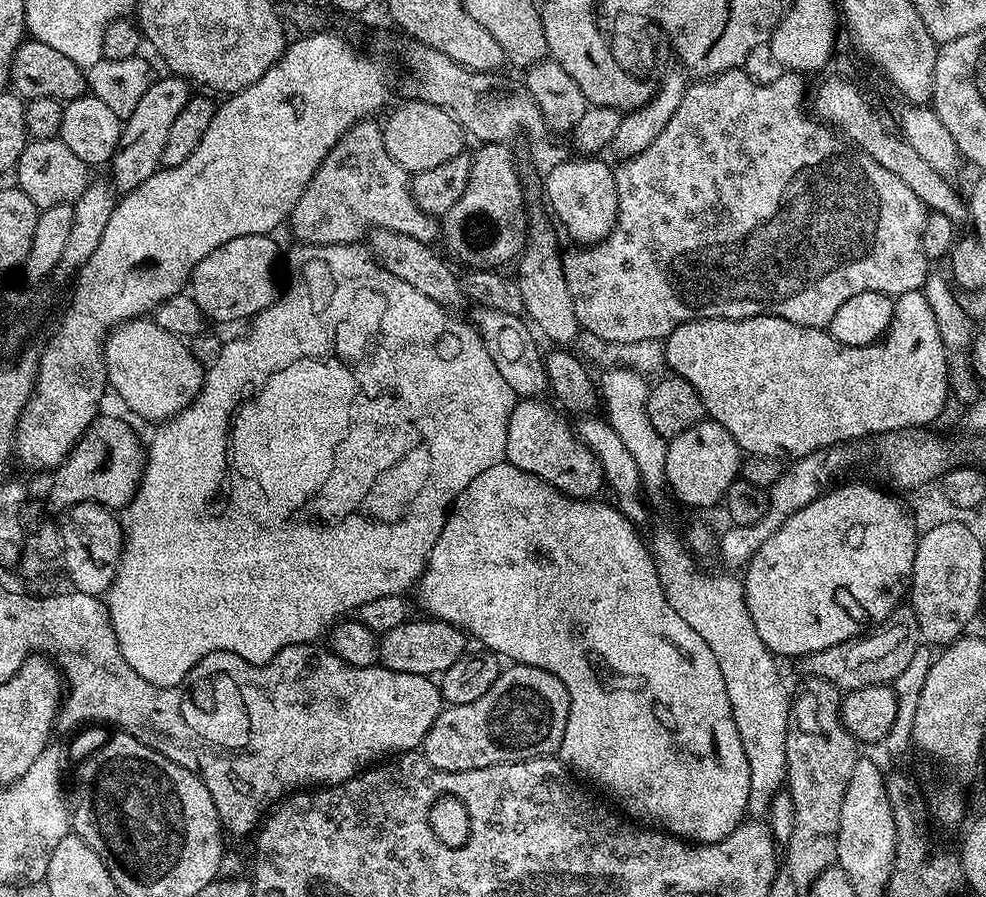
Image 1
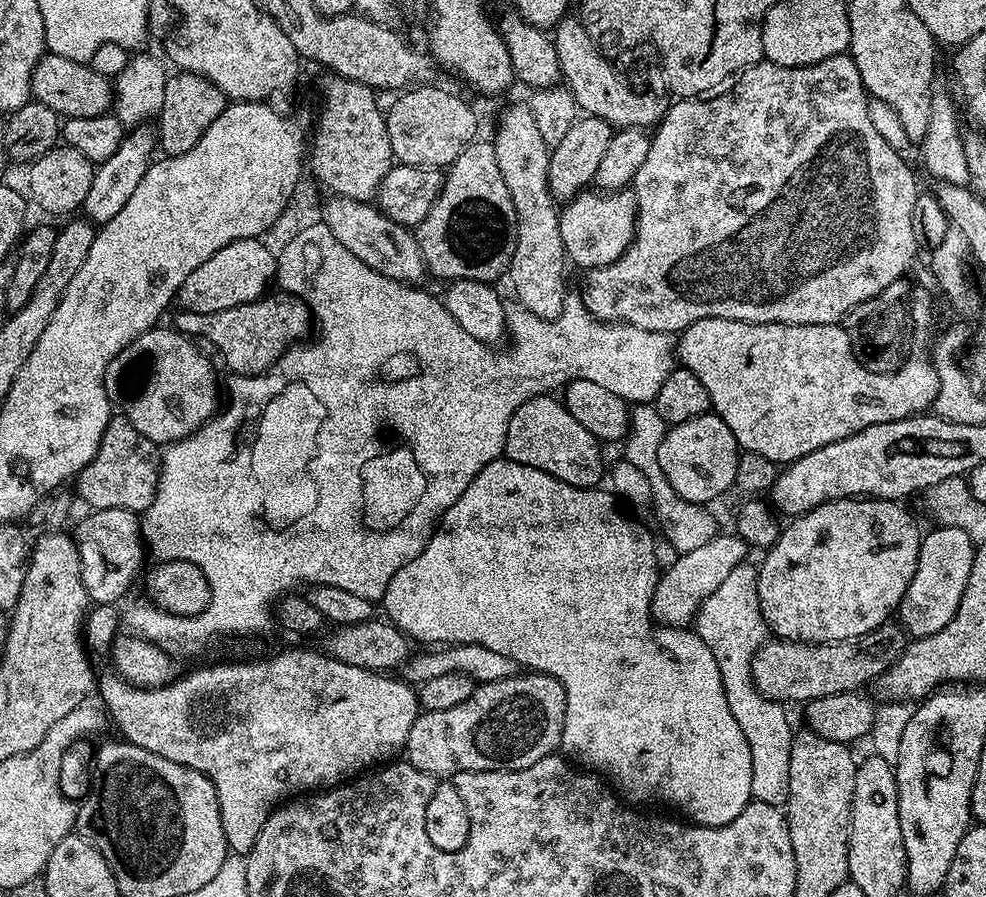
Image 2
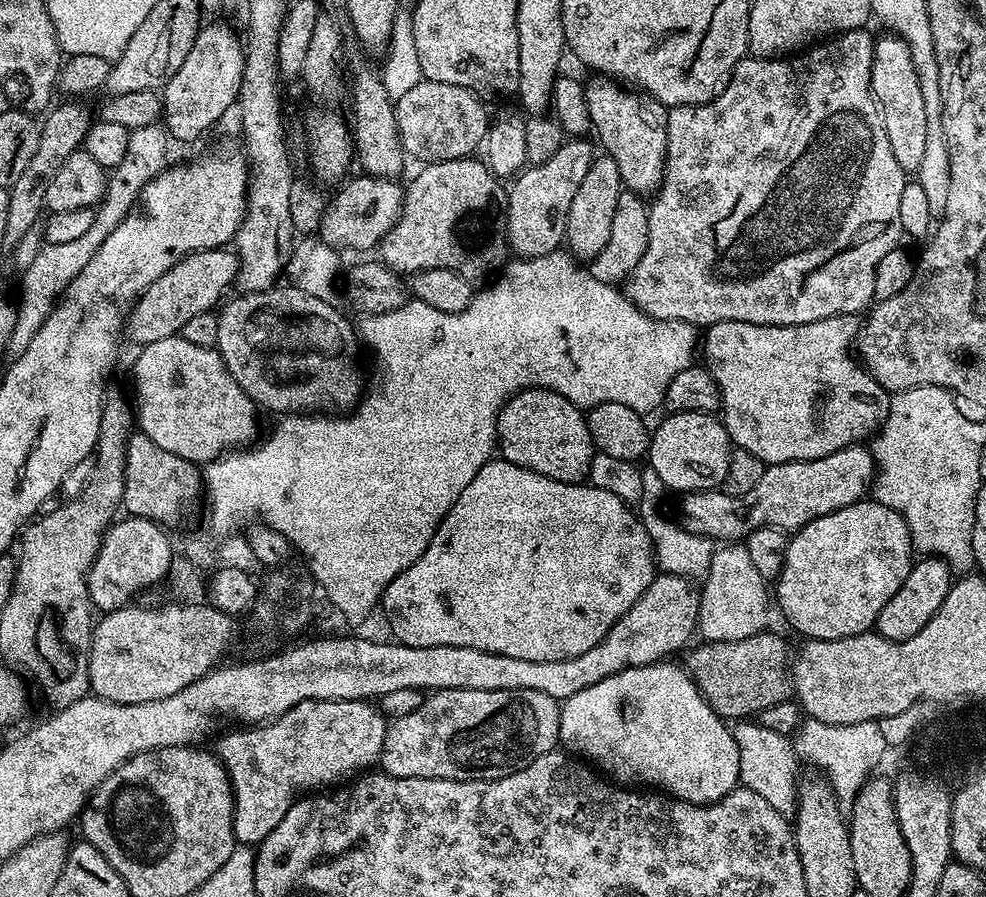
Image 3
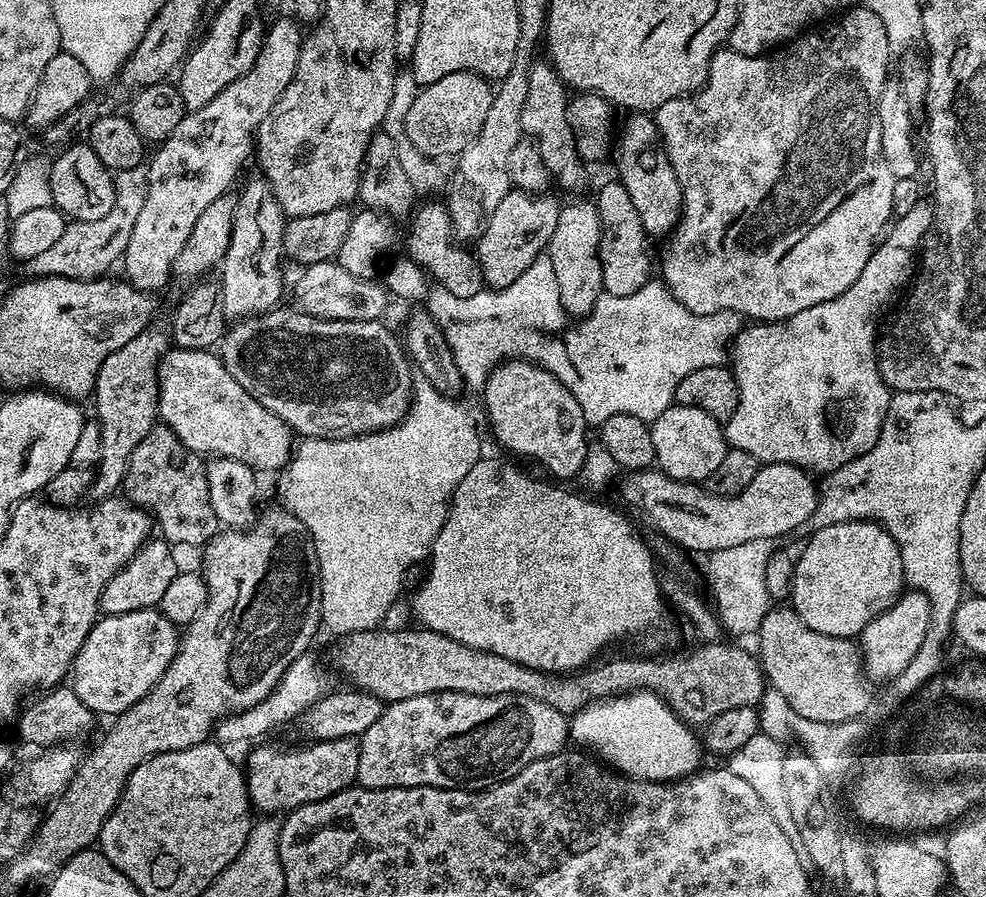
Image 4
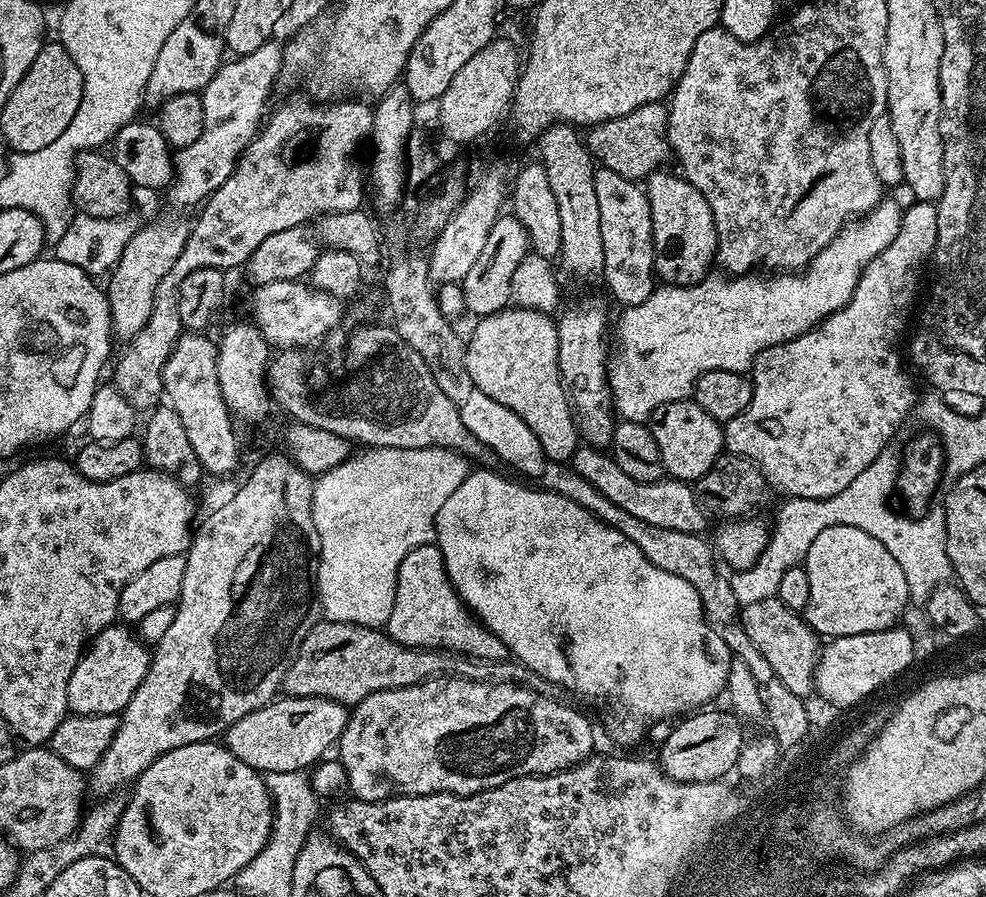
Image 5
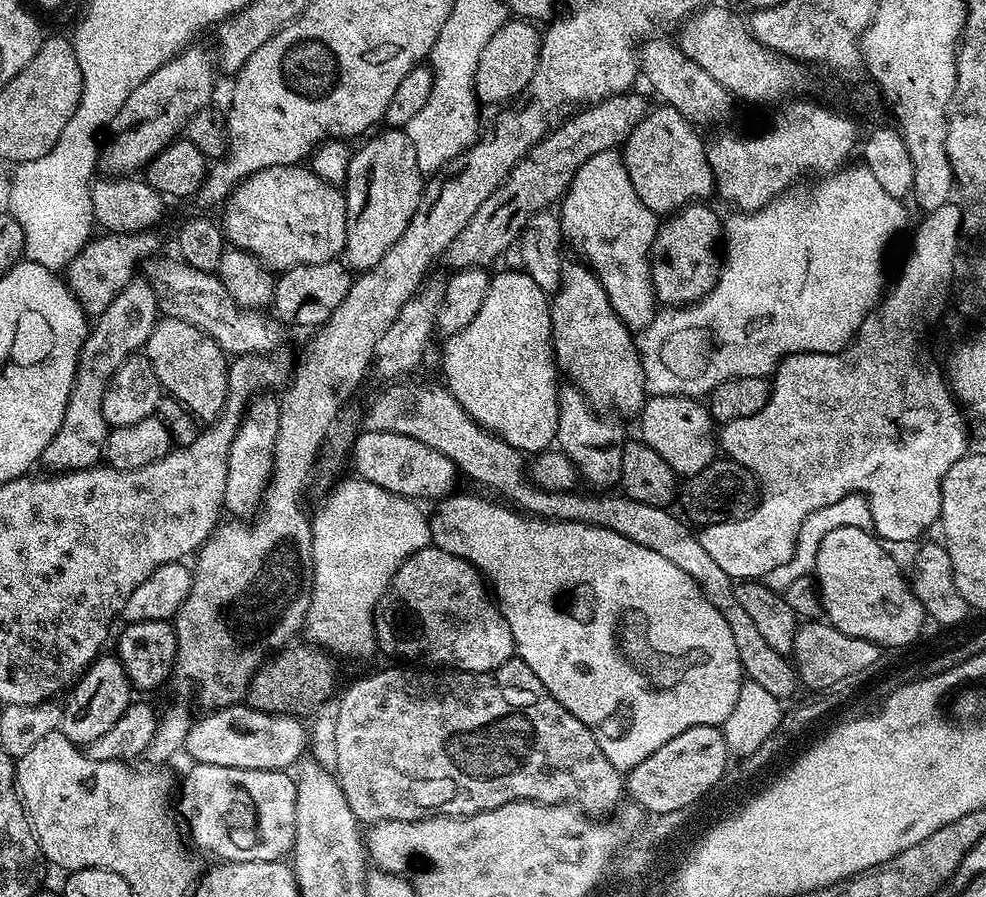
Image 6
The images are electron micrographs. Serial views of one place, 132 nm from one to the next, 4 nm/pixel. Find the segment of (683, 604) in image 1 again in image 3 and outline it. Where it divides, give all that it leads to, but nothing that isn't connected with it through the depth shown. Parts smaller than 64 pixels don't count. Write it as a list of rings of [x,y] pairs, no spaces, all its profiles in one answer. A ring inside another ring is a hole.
[[[736,550],[732,556],[732,576],[724,576],[720,580],[720,596],[703,597],[700,605],[700,622],[698,632],[708,642],[734,642],[742,638],[750,638],[754,634],[765,631],[768,620],[768,604],[770,608],[770,588],[754,570],[754,562],[750,562],[750,554]],[[759,722],[737,723],[734,735],[740,751],[740,784],[766,798],[766,802],[770,802],[770,806],[774,806],[778,814],[795,817],[798,757],[789,737]]]

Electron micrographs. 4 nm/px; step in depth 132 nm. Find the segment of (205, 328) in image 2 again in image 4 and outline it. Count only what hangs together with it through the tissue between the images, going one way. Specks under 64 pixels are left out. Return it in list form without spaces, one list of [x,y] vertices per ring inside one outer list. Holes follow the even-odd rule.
[[[277,306],[269,312],[262,312],[258,316],[246,316],[237,320],[223,334],[223,339],[218,344],[218,355],[223,360],[226,370],[240,383],[243,388],[254,397],[266,410],[278,414],[282,422],[286,422],[293,433],[300,438],[313,440],[345,440],[355,436],[365,436],[371,432],[380,432],[384,428],[392,428],[408,413],[408,407],[412,405],[412,386],[414,383],[413,365],[410,357],[402,347],[402,340],[395,336],[390,329],[379,319],[370,321],[336,321],[324,320],[322,317],[314,317],[299,307],[284,308]]]

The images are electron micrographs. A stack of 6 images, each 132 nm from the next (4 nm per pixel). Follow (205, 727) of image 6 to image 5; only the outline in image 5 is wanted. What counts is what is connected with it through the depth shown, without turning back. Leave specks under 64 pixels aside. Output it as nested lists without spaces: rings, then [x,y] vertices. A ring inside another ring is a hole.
[[[281,695],[272,700],[266,706],[246,714],[246,718],[238,718],[234,726],[223,733],[223,743],[246,766],[250,766],[255,772],[271,774],[273,772],[303,772],[311,769],[329,755],[328,752],[337,747],[340,742],[342,730],[346,730],[349,709],[343,704],[334,702],[330,698],[314,698],[313,696]]]

